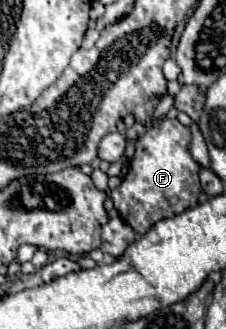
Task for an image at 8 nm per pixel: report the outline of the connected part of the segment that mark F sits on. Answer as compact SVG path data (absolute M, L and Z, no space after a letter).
M164 119L160 125L148 129L138 141L136 141L136 153L134 161L130 163L130 171L124 175L122 183L112 189L112 201L120 217L138 233L146 233L156 221L172 217L182 213L188 207L194 207L198 203L198 195L202 193L200 179L198 179L200 165L190 155L190 127L184 127L178 119Z

